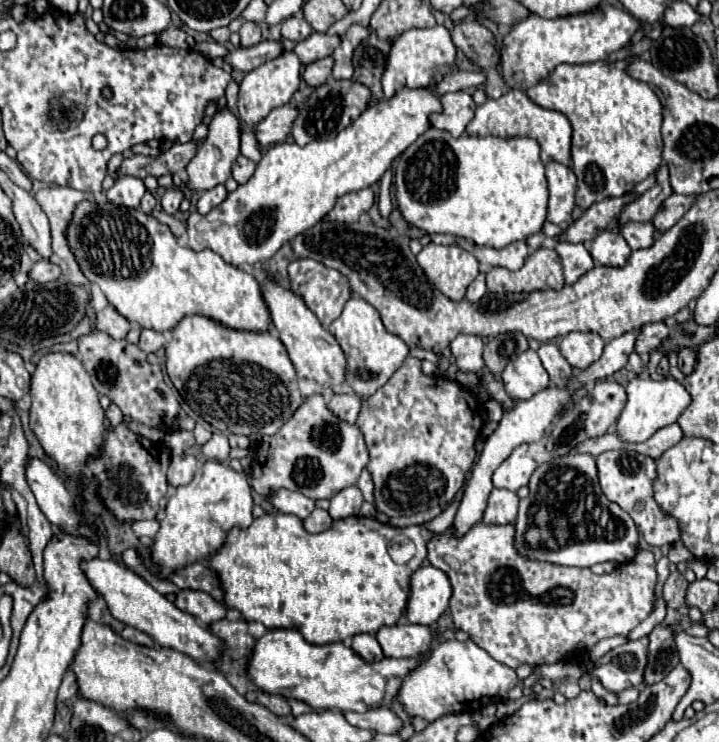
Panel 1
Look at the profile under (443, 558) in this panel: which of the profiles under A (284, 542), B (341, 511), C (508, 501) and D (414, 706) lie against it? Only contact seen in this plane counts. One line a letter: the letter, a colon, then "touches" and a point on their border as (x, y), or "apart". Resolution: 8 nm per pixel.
A: touches (426, 545)
B: apart
C: touches (496, 524)
D: touches (490, 655)

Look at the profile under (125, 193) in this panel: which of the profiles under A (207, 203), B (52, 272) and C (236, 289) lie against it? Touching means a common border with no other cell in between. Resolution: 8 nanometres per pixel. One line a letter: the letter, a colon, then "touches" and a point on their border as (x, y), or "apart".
A: apart
B: apart
C: touches (123, 206)

